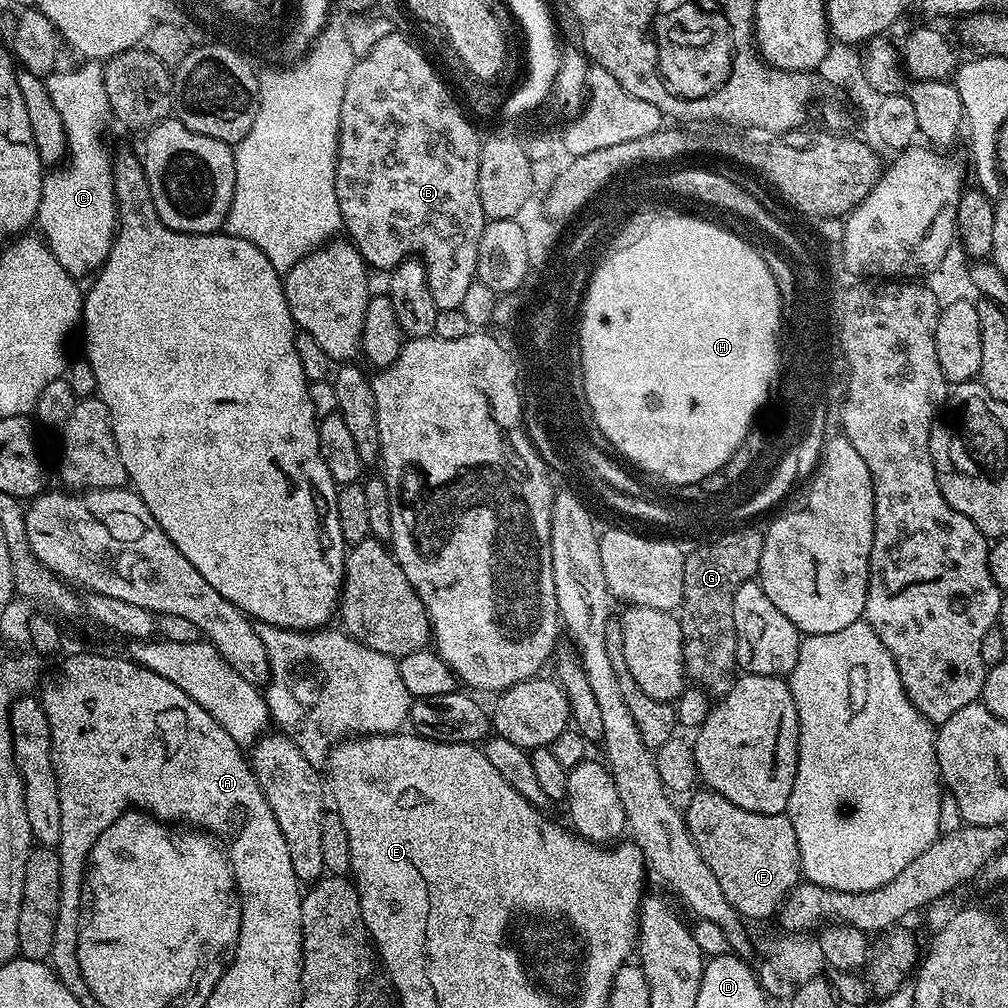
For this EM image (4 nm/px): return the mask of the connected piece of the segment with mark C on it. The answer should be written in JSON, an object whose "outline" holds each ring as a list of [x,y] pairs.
{"outline":[[[84,62],[81,68],[72,68],[69,72],[57,70],[46,78],[50,98],[54,107],[62,117],[62,126],[66,130],[68,154],[61,166],[45,173],[43,178],[42,198],[37,212],[36,224],[45,244],[61,263],[62,268],[73,278],[93,275],[98,272],[112,245],[115,244],[115,230],[118,226],[116,195],[113,192],[112,156],[102,140],[104,119],[109,119],[106,83],[103,82],[104,64],[100,62]]]}

